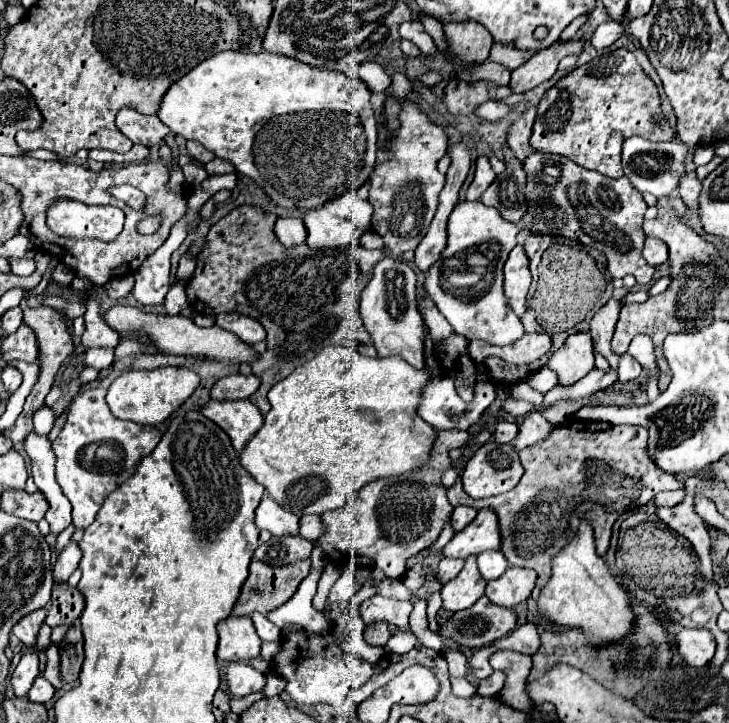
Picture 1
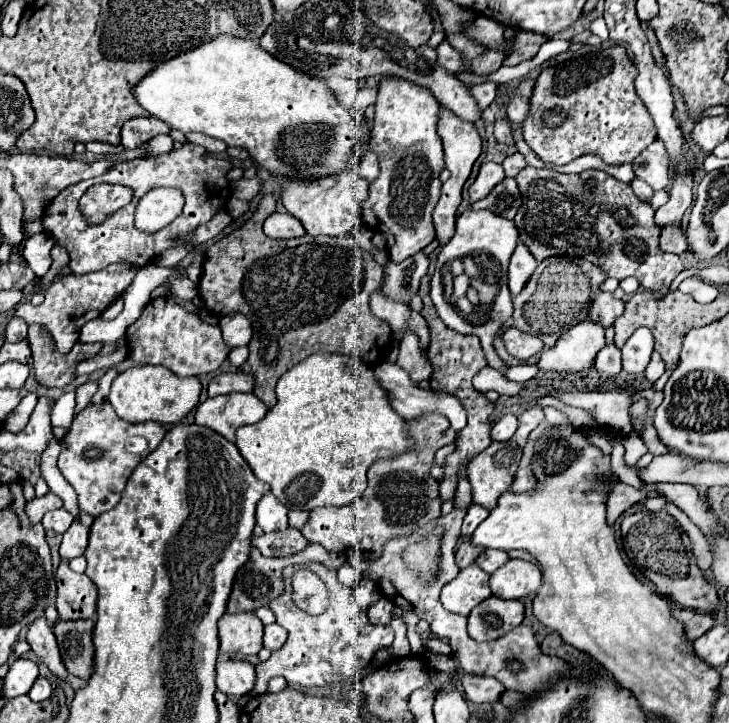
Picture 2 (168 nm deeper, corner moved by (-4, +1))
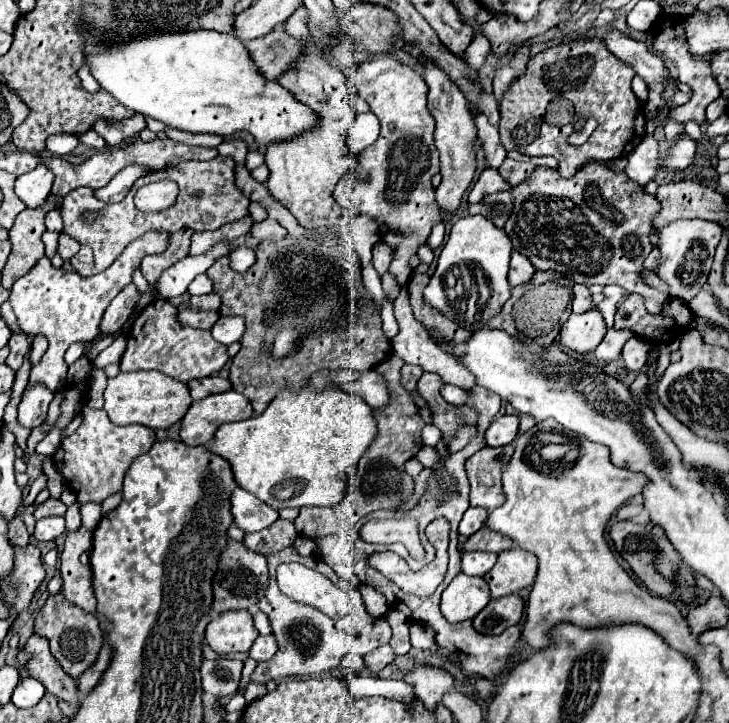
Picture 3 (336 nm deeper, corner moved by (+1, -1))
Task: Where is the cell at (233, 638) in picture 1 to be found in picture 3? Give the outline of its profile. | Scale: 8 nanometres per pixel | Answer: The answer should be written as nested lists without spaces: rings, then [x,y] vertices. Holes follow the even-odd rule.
[[[233,610],[219,614],[207,626],[205,640],[217,654],[231,652],[249,652],[251,644],[259,636],[253,626],[253,618],[247,610]]]

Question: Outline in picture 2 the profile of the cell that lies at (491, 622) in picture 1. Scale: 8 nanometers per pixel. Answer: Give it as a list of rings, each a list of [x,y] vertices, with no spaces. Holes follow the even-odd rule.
[[[490,596],[480,602],[468,616],[468,634],[478,640],[496,640],[520,626],[524,620],[524,604],[520,600],[502,600]]]

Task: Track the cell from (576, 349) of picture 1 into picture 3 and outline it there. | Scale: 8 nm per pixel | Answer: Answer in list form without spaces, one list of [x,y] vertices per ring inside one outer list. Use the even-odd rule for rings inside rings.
[[[597,308],[585,312],[585,314],[571,314],[569,320],[561,326],[559,332],[559,344],[565,352],[577,352],[577,354],[589,354],[601,344],[607,328],[603,322],[603,316]]]

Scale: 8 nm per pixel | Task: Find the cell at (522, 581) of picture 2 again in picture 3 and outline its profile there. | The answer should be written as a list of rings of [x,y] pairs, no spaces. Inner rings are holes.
[[[521,548],[501,552],[495,566],[485,574],[489,584],[491,598],[503,598],[509,594],[521,592],[525,586],[531,586],[537,576],[537,558]]]

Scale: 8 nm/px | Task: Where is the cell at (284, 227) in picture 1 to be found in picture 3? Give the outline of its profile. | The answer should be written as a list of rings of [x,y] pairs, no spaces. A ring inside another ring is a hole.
[[[263,220],[263,222],[255,222],[251,228],[253,238],[257,240],[281,240],[287,236],[287,230],[277,222],[277,220]]]

